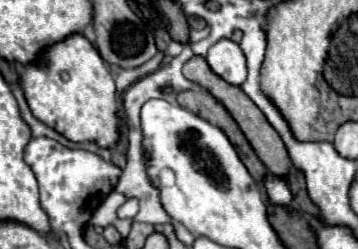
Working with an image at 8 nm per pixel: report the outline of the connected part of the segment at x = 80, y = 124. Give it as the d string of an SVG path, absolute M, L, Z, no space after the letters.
M71 35L49 47L41 59L41 65L25 67L21 77L25 99L33 115L73 143L91 141L103 149L113 149L121 137L117 89L99 51L83 35Z

